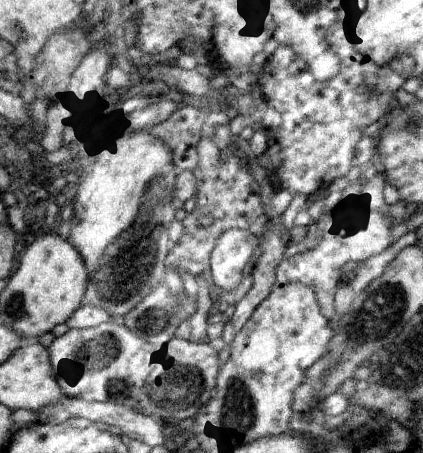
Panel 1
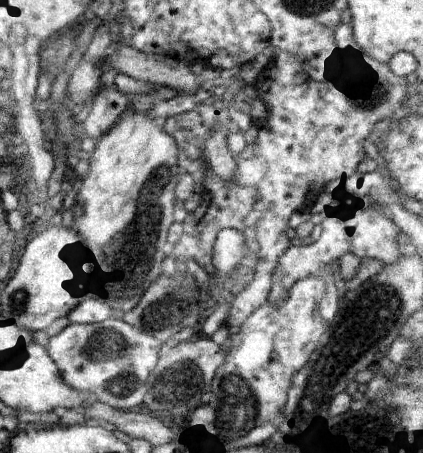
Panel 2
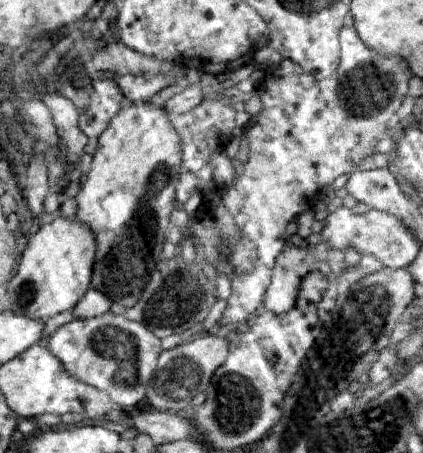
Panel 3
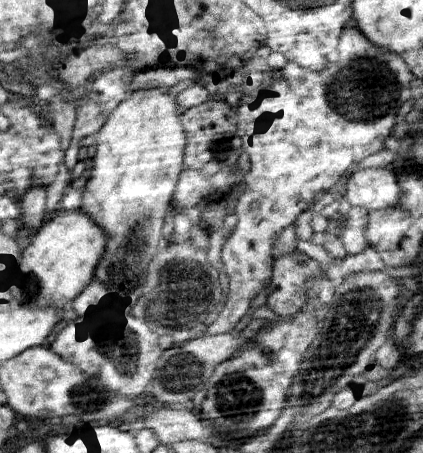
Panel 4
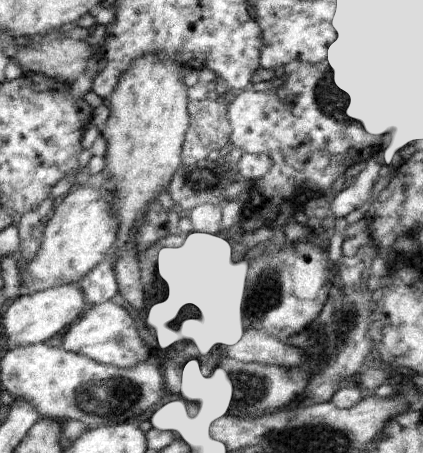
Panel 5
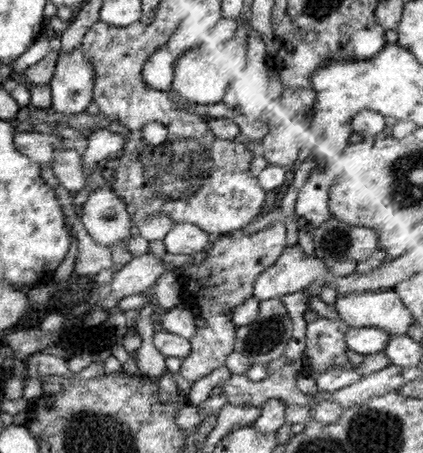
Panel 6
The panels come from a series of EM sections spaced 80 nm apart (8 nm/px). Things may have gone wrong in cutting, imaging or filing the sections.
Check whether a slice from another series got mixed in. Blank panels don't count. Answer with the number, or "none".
6

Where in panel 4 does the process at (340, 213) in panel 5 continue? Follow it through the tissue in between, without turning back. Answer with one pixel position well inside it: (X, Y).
(377, 188)

